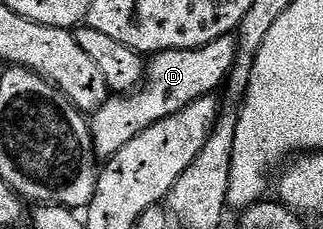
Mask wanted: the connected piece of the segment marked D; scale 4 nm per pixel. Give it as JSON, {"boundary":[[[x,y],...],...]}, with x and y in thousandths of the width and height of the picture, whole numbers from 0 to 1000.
{"boundary":[[[693,153],[601,223],[492,223],[455,275],[455,358],[409,406],[362,406],[313,472],[285,489],[282,568],[288,655],[303,681],[368,668],[393,616],[443,563],[554,493],[579,459],[635,415],[663,410],[672,376],[709,341],[709,310],[734,245],[734,179],[721,153]]]}

